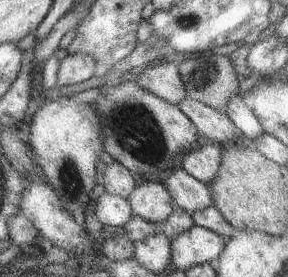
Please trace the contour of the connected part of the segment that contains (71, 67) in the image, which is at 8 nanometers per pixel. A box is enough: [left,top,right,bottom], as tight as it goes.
[56,53,97,87]

